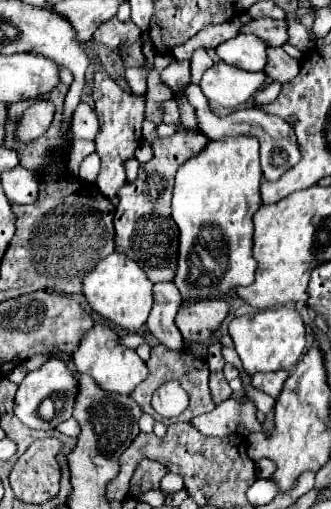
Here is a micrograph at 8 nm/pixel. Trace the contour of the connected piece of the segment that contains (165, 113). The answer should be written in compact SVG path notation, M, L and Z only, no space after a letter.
M172 96L166 102L162 102L162 122L164 124L180 122L180 112L178 112L178 104L176 104L176 96Z

